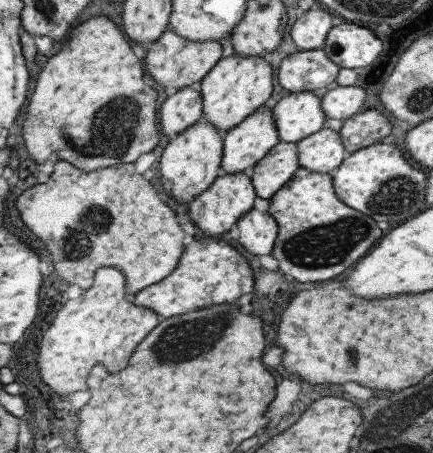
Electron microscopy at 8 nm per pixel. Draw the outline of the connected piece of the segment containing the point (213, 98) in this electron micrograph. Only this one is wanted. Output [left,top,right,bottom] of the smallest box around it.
[197,56,272,133]

